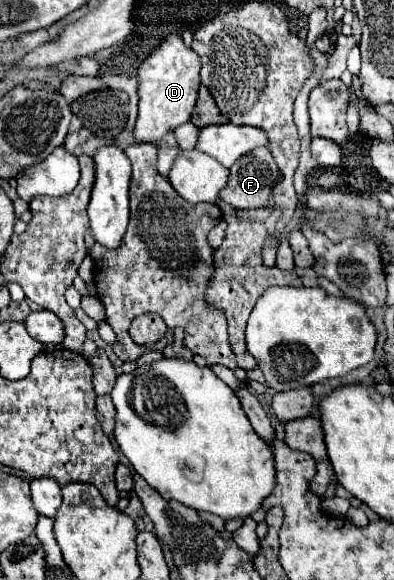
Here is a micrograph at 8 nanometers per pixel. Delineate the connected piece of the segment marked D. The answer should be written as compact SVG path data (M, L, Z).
M171 34L161 46L139 66L139 116L133 128L137 142L159 144L165 134L191 120L199 90L199 56L187 48L181 36Z

